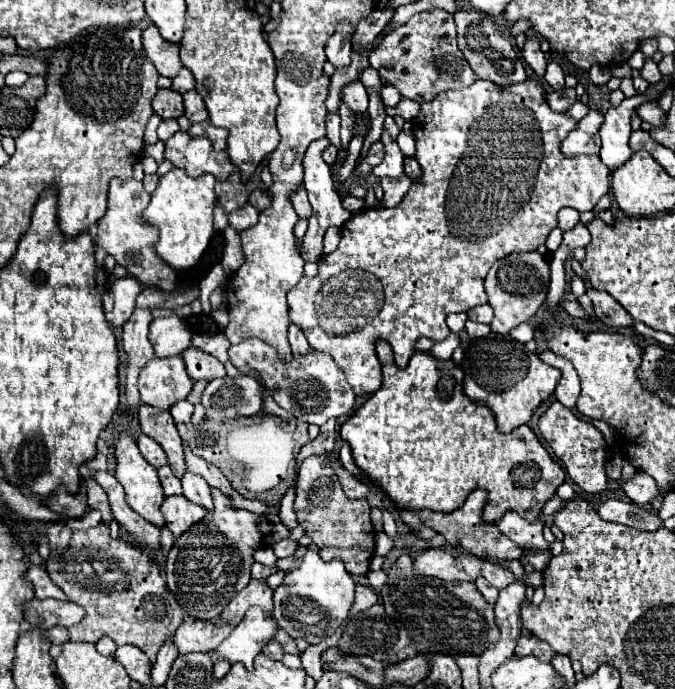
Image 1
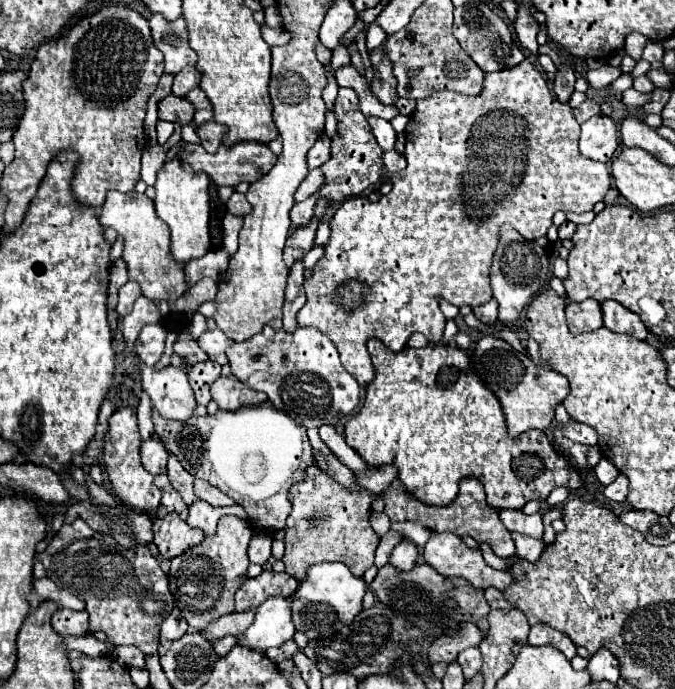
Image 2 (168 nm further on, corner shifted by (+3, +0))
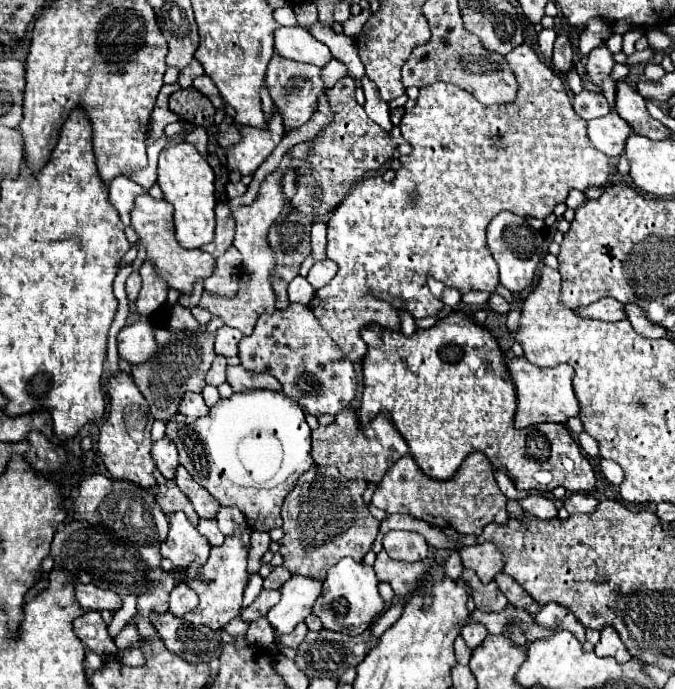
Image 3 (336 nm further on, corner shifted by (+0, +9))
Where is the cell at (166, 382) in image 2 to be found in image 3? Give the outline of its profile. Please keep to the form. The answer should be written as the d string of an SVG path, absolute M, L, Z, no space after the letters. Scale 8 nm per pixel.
M188 392L182 402L180 402L180 412L186 414L186 416L194 416L194 418L200 418L200 416L206 416L208 414L208 406L202 398L202 394L194 394L194 392Z

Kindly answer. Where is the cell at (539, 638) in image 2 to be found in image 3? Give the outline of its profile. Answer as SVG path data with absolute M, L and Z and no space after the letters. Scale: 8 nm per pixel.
M546 604L542 606L542 610L534 616L536 622L540 626L546 626L546 628L564 628L564 630L570 630L580 642L586 642L586 628L582 626L582 622L568 610L568 608L562 608L560 604Z

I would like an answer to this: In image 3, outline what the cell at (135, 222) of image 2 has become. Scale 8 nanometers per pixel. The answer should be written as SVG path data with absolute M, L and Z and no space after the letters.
M142 194L136 198L134 208L132 208L132 228L136 230L138 240L146 246L146 252L152 258L158 270L158 276L164 278L170 288L176 288L182 294L192 294L196 280L212 276L216 260L202 250L186 250L176 242L173 212L173 206L166 204L166 200L154 200L152 196Z

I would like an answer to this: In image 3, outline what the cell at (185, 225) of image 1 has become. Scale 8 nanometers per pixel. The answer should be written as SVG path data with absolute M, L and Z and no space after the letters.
M174 144L160 152L158 160L158 186L164 192L164 200L174 206L174 226L176 226L176 240L182 248L202 248L210 244L215 234L215 174L198 150L188 144Z

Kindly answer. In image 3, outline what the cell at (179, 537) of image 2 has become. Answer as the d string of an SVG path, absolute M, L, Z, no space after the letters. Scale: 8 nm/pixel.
M182 512L170 516L170 534L162 544L162 556L176 568L188 568L190 564L206 564L210 554L208 540L188 522Z

